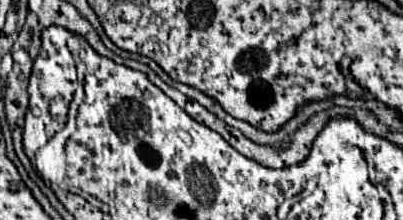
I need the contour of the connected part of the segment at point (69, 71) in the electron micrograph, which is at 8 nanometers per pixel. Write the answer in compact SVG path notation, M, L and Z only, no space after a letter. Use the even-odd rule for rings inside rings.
M50 25L42 31L42 49L32 65L32 75L28 81L28 95L30 95L30 107L26 113L24 123L24 151L32 163L35 160L36 150L44 146L50 137L66 125L68 119L68 105L74 97L78 84L75 61L72 53L66 47L70 31L64 27Z

